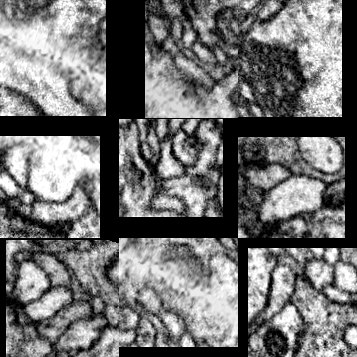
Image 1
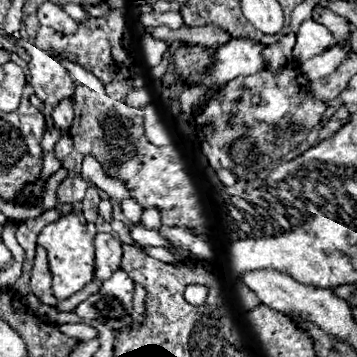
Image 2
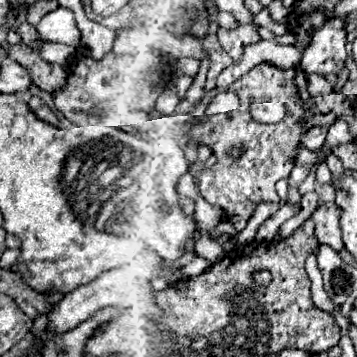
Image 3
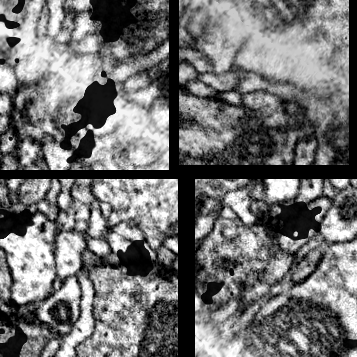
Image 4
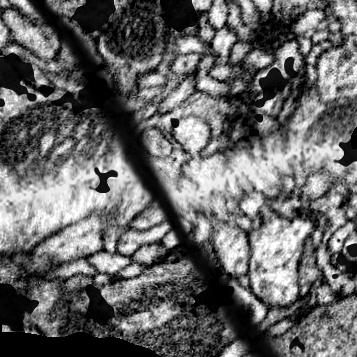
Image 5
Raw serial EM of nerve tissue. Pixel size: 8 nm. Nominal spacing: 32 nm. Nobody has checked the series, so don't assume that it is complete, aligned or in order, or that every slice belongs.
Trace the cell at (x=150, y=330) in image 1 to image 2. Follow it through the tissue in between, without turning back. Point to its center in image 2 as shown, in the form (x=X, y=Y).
(x=90, y=202)

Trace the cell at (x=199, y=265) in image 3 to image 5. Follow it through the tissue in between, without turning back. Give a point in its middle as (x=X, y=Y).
(x=135, y=268)

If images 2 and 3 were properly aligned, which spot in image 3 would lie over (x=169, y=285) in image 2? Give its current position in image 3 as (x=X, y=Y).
(x=284, y=265)

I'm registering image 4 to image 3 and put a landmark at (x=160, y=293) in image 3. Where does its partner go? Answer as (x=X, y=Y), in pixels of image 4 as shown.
(x=231, y=106)

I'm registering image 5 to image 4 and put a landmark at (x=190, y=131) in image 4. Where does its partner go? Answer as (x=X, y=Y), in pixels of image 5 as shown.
(x=155, y=302)

